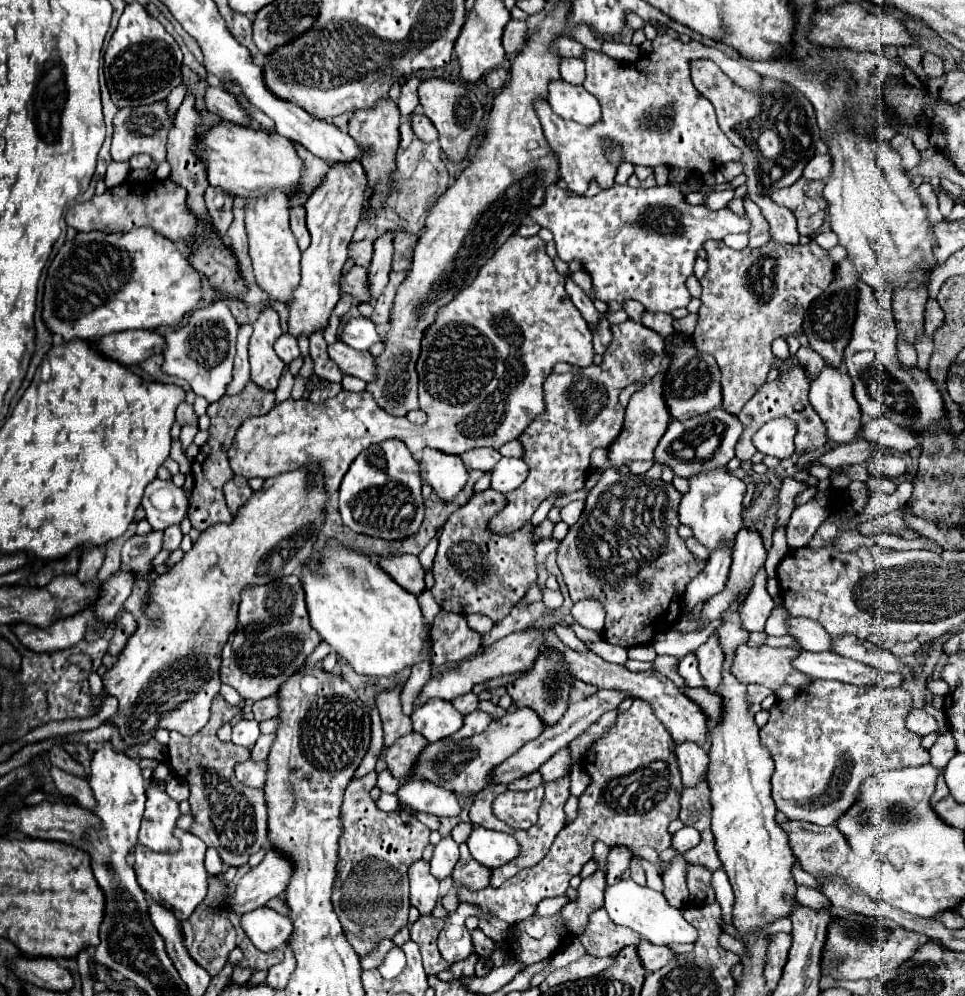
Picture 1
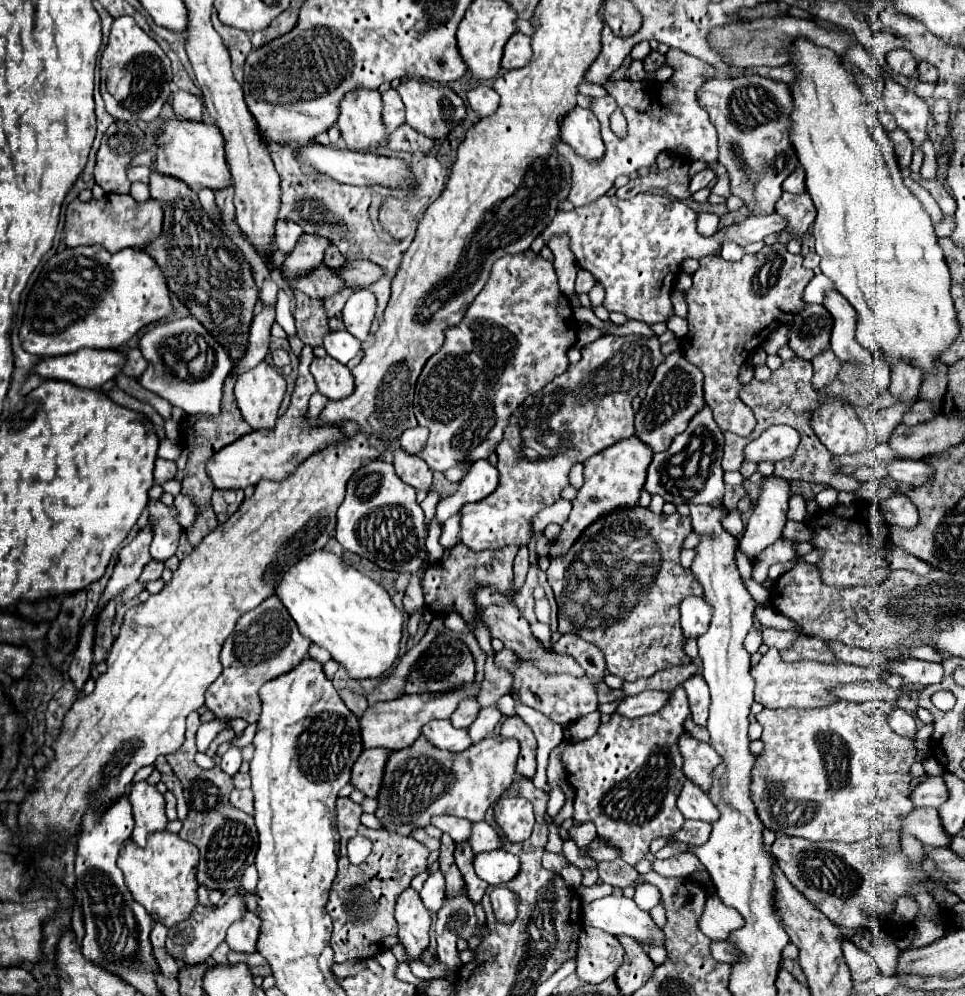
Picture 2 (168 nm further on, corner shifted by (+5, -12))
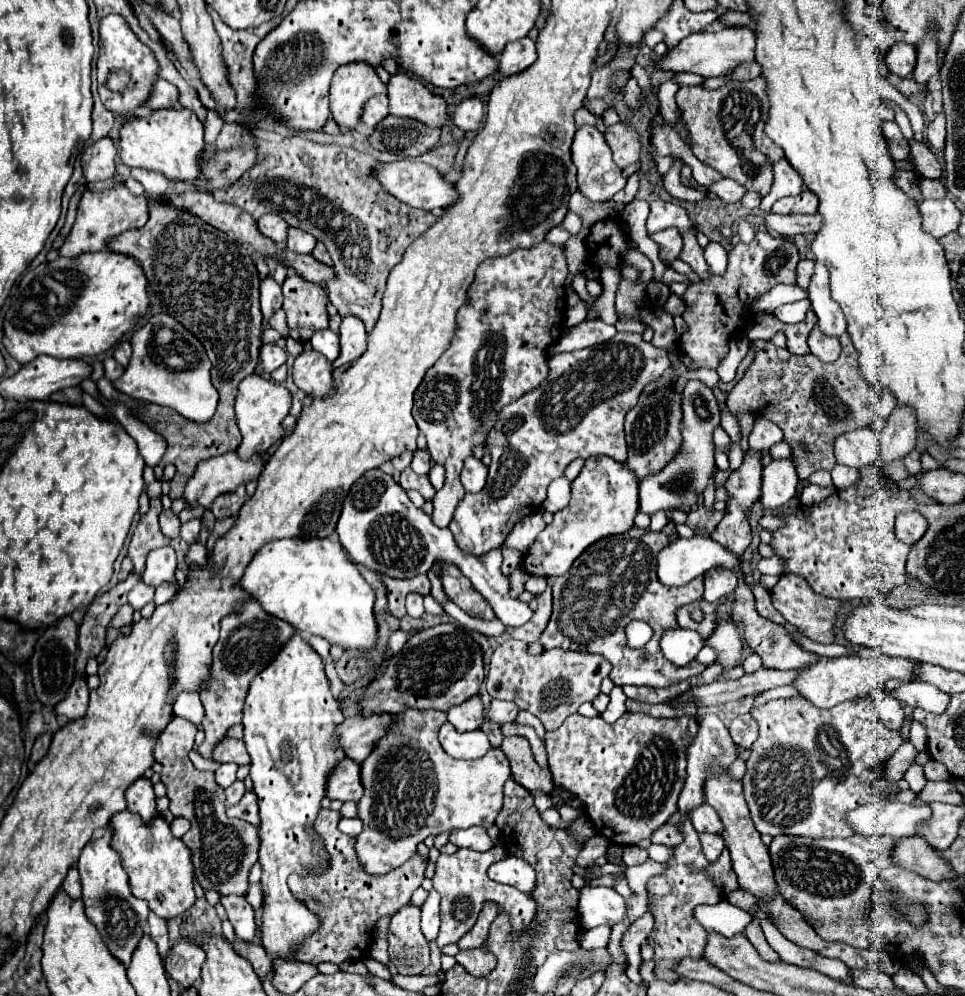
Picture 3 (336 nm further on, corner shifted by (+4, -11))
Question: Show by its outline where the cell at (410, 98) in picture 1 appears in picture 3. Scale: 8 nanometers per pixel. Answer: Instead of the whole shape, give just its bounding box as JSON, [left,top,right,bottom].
[360,94,388,128]

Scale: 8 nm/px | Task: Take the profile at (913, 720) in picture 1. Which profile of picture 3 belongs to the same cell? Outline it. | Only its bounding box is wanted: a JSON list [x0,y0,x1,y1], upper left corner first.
[878,694,904,730]

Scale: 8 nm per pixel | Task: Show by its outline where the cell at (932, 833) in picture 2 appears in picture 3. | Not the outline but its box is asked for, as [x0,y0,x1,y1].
[846,802,930,838]

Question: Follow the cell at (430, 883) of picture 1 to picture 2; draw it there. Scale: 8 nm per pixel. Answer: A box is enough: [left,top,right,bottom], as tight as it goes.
[395,887,431,959]

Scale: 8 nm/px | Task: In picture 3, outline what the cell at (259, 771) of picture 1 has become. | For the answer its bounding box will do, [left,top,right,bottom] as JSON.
[226,792,260,826]

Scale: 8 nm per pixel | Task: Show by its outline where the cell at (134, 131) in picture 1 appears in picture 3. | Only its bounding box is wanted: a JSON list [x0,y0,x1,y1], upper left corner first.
[82,136,114,182]

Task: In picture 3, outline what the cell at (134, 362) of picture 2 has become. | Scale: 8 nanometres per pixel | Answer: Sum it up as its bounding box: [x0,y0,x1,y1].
[114,340,132,366]

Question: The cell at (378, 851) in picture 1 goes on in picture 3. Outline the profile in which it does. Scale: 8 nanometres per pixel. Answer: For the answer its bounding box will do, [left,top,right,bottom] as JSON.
[288,808,426,964]

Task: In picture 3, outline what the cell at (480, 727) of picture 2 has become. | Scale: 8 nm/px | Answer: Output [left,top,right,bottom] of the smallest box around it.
[490,700,518,724]

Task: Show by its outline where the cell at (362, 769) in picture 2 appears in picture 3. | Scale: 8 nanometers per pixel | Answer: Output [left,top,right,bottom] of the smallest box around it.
[326,760,362,802]

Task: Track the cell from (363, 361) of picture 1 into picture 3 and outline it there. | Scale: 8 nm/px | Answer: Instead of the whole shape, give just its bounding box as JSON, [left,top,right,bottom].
[292,350,332,398]

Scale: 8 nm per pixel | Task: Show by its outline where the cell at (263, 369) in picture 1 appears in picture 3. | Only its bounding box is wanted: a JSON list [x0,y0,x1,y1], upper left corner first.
[236,374,292,460]

